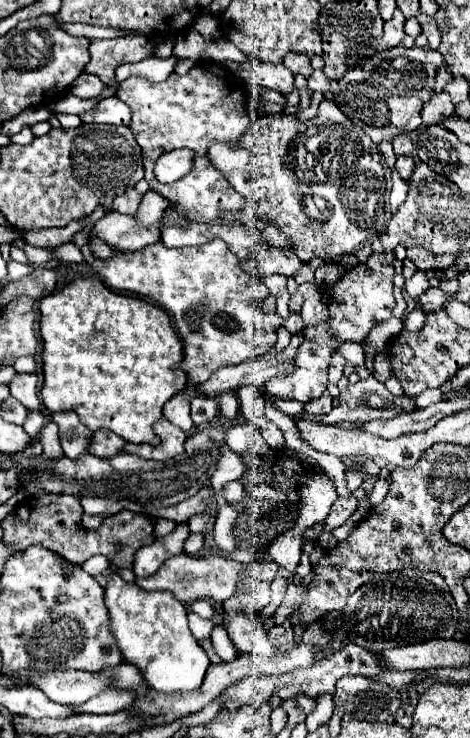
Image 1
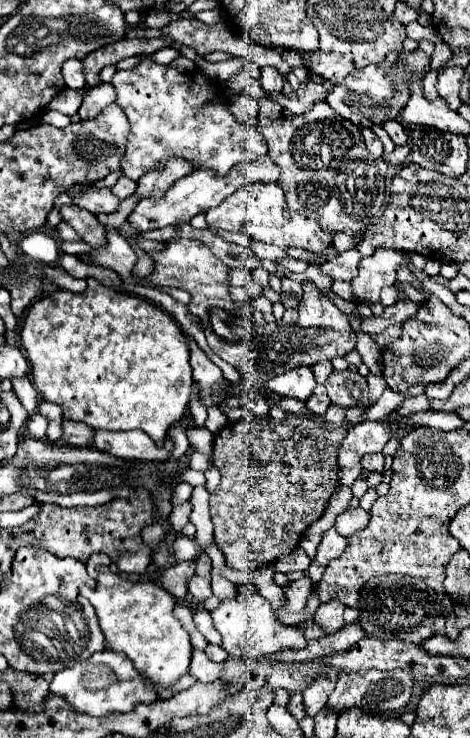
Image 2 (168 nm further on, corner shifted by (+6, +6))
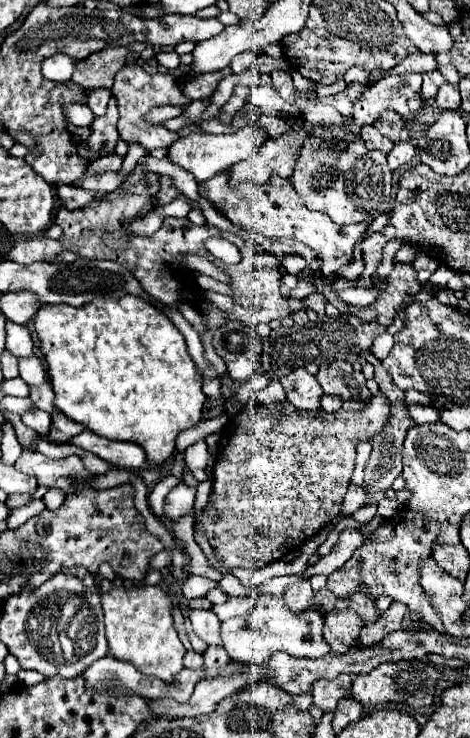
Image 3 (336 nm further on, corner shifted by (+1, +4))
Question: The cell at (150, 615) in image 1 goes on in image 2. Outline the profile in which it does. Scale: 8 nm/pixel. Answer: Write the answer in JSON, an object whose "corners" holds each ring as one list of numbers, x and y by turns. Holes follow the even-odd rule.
{"corners":[[109,570,97,576,97,588,91,592,89,602,97,610,101,632,105,634,107,648,125,654,135,670,159,686,173,686,183,674,189,672,193,646,189,634,175,618,175,598,155,582,123,580]]}

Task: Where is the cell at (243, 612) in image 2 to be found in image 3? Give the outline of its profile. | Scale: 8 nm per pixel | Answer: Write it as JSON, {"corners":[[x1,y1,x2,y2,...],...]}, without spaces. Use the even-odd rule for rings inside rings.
{"corners":[[258,596,254,608,246,616,236,616,222,622,222,648,232,660,242,662,266,662,276,652,286,652,294,658,320,658,330,652,328,642,322,636,324,612,308,608,302,614,294,614,280,598]]}

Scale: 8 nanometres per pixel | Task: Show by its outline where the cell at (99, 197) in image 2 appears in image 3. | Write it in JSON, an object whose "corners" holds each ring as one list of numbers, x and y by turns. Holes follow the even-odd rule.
{"corners":[[54,184,56,186,56,196,58,200,68,208,68,210,78,210,84,208,90,200,96,200,98,196,104,196,102,192,86,192,82,188,74,186,64,186,64,184]]}

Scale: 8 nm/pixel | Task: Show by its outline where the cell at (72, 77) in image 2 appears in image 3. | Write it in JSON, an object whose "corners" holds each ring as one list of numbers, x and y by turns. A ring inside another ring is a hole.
{"corners":[[58,54,58,56,50,56,42,62,42,76,54,82,66,82,70,80,72,72,74,72,74,64,76,60,70,58,68,54]]}

